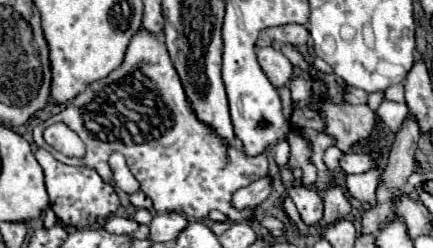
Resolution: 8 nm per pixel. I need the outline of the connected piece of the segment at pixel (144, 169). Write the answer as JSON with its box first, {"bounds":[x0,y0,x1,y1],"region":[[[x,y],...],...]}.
{"bounds":[34,28,268,220],"region":[[[144,28],[132,38],[124,64],[118,70],[92,82],[62,112],[34,126],[34,142],[40,148],[48,150],[42,132],[56,122],[70,126],[86,144],[84,158],[70,158],[54,150],[56,160],[74,166],[86,164],[108,182],[108,158],[112,152],[122,152],[130,172],[140,182],[142,192],[152,198],[158,214],[178,212],[194,220],[204,220],[210,210],[220,210],[230,220],[242,220],[252,210],[236,210],[232,206],[232,194],[268,172],[266,154],[248,158],[244,150],[220,142],[212,126],[204,126],[192,114],[192,106],[188,106],[188,96],[184,94],[166,46]]]}

